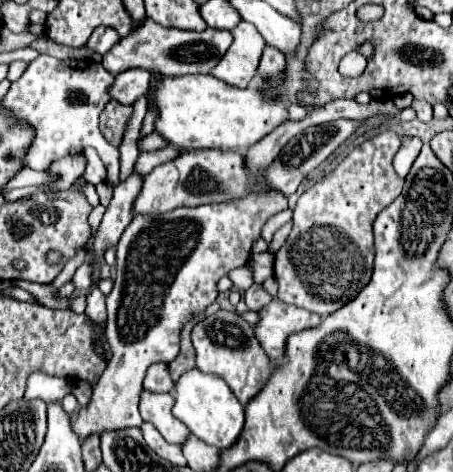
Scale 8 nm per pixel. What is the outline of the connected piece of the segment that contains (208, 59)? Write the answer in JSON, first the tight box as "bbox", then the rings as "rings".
{"bbox":[104,18,232,76],"rings":[[[150,18],[140,26],[140,30],[130,32],[114,48],[104,54],[104,68],[118,76],[128,68],[146,68],[160,70],[166,76],[186,76],[186,74],[210,74],[210,70],[220,62],[226,50],[232,44],[232,34],[228,30],[206,28],[202,32],[188,32],[178,28],[166,28]]]}

